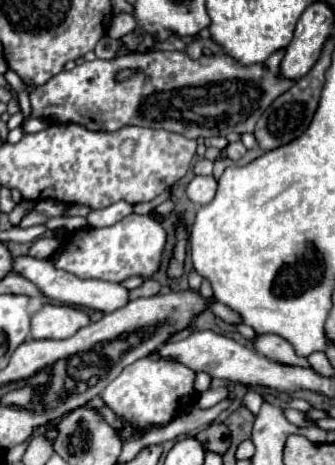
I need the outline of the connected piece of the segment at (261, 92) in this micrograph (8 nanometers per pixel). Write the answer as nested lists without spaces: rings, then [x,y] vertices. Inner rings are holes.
[[[285,48],[273,52],[265,62],[259,62],[259,64],[249,64],[249,66],[243,66],[239,64],[235,58],[227,56],[227,54],[211,54],[211,56],[201,56],[199,60],[191,60],[185,52],[163,52],[163,50],[149,50],[145,54],[127,54],[127,56],[119,56],[119,58],[113,58],[113,60],[99,60],[95,58],[93,62],[83,62],[79,66],[75,66],[73,70],[69,72],[59,72],[57,76],[53,76],[49,82],[45,82],[43,86],[37,86],[33,92],[31,92],[31,108],[33,108],[33,114],[31,116],[47,116],[53,120],[53,124],[67,124],[67,122],[75,122],[75,124],[81,124],[89,130],[107,130],[107,132],[113,132],[113,130],[119,130],[119,128],[125,128],[125,126],[147,126],[147,128],[163,128],[163,130],[171,130],[171,132],[177,132],[177,134],[183,134],[187,138],[207,138],[207,136],[227,136],[227,132],[253,132],[255,128],[255,122],[261,118],[261,112],[265,112],[273,100],[277,96],[281,96],[283,92],[287,92],[295,80],[289,80],[281,74],[281,60],[283,60],[283,54],[285,54]],[[121,68],[137,68],[137,76],[117,84],[115,82],[115,74],[121,70]]]

